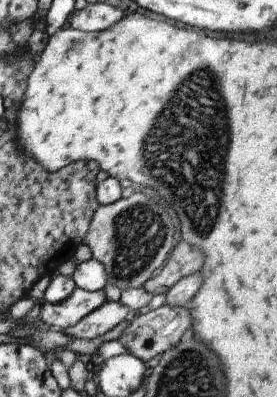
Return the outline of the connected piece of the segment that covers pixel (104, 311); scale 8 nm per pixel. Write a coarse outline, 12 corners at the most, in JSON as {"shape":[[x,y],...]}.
{"shape":[[104,302],[61,332],[94,339],[126,320],[130,310]]}

